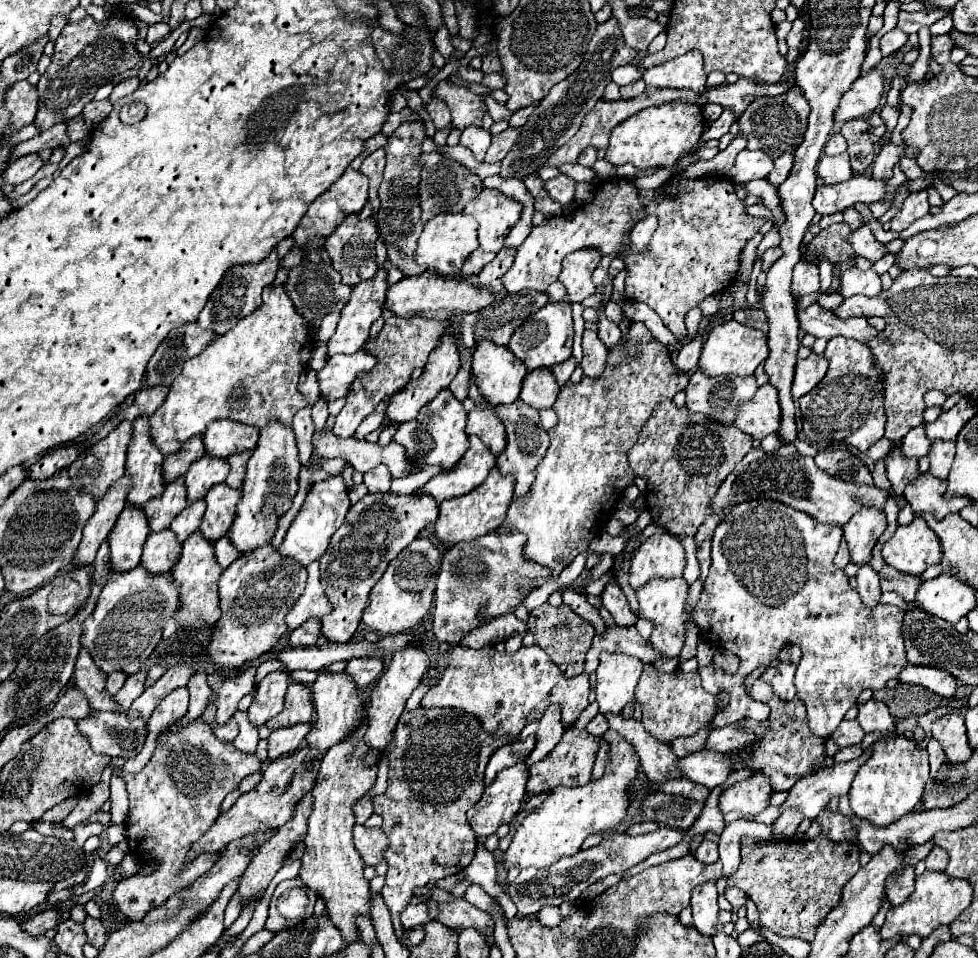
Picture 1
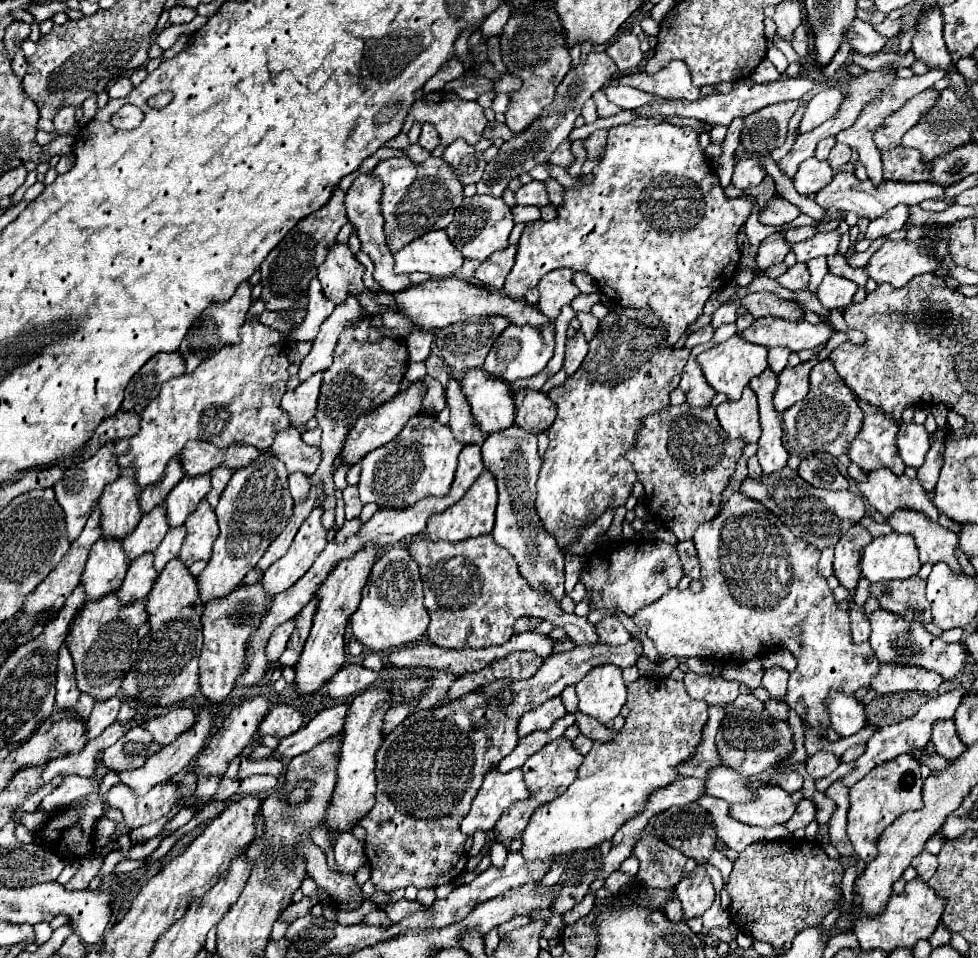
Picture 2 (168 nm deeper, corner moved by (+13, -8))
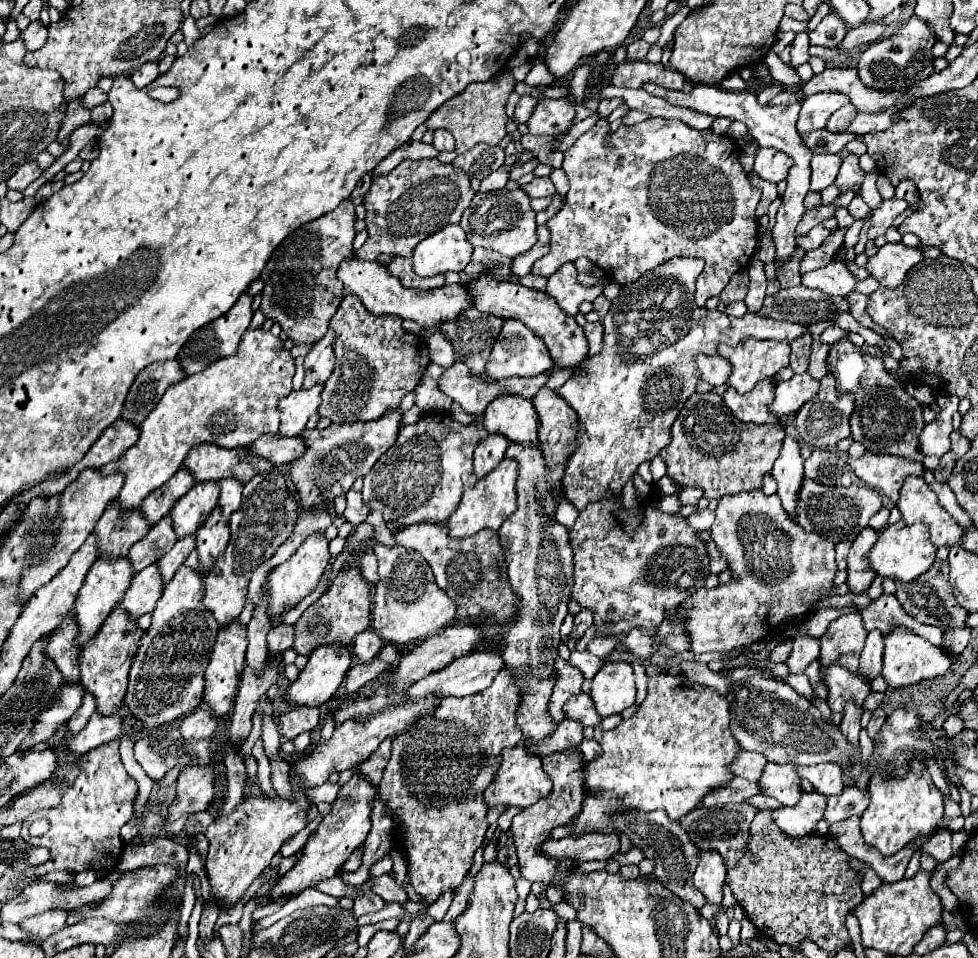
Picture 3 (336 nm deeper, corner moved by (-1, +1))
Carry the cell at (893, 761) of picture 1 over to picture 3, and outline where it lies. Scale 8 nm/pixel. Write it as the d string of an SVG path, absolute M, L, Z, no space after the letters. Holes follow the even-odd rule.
M914 758L908 766L910 770L904 778L884 778L874 774L868 784L870 804L862 814L860 828L866 844L876 846L884 856L902 850L910 840L918 836L930 836L938 828L938 820L944 816L942 792L934 786L926 764L920 758Z

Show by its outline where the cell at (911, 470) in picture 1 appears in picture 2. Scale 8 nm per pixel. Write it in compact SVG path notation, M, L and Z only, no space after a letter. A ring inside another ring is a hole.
M858 397L856 401L862 407L864 421L862 421L860 433L854 437L850 445L848 457L864 473L872 469L888 467L892 473L902 475L906 465L898 455L898 447L896 447L896 433L900 429L900 423L892 421L892 417L888 417L874 405L868 405Z

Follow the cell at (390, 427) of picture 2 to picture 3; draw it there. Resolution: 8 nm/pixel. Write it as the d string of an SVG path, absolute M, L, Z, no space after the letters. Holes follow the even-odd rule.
M390 408L384 416L370 422L354 424L332 424L326 430L304 430L302 438L308 442L308 450L298 460L290 462L290 480L294 482L302 508L322 508L328 500L344 496L356 478L366 476L376 460L396 442L396 436L402 428L402 410Z

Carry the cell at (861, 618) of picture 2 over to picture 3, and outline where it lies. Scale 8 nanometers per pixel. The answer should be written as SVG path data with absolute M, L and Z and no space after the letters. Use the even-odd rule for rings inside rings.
M878 630L868 632L866 646L860 656L862 664L862 676L868 680L874 680L882 672L882 652L884 652L884 634Z

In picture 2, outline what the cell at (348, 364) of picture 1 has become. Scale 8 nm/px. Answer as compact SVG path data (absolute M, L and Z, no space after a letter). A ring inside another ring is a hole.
M316 373L308 381L300 383L294 391L284 393L280 407L288 413L292 427L302 427L306 425L308 419L314 417L320 395L320 383L322 383L322 373Z

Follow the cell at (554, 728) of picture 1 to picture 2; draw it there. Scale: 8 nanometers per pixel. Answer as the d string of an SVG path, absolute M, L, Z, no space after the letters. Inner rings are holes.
M552 697L546 703L542 703L540 707L524 713L518 721L518 737L526 737L532 731L538 729L550 729L554 721L558 721L560 717L566 715L564 703L560 697Z

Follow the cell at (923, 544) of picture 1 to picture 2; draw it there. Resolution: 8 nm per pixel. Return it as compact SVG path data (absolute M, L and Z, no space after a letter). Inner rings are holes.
M890 531L888 535L876 537L864 549L860 569L870 583L914 577L920 571L920 561L912 535Z

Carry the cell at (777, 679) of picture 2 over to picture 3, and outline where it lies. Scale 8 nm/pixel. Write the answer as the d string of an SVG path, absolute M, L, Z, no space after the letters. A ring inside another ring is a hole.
M798 636L794 638L794 648L792 654L786 660L786 666L790 670L790 674L802 674L806 670L806 666L818 658L818 640L810 638L810 636Z

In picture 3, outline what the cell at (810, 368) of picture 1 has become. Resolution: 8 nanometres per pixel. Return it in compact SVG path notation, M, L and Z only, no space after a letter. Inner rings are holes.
M808 372L794 374L786 382L778 382L776 386L776 398L772 402L772 412L778 416L786 416L792 412L798 412L804 402L812 400L818 392L818 380L814 380Z

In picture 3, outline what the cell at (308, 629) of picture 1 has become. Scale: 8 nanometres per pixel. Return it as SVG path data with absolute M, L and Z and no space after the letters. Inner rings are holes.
M348 566L338 574L332 586L312 606L304 610L300 620L294 624L296 628L294 650L298 654L308 656L314 648L330 642L342 642L344 646L350 646L354 642L354 636L370 626L370 606L372 606L370 588L366 580L362 578L358 568Z

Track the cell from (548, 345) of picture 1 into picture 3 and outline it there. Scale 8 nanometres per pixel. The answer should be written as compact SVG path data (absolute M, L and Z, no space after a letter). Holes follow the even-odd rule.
M506 320L502 326L502 332L492 348L492 354L488 358L486 364L486 374L494 380L502 380L502 378L510 378L510 376L536 376L542 374L546 370L550 370L554 366L554 360L550 358L550 352L546 348L546 344L542 342L540 336L536 336L532 330L528 330L522 322L518 320Z

